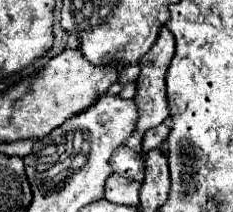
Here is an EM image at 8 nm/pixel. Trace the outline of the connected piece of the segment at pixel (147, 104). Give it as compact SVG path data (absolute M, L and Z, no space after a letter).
M163 27L159 31L159 37L155 41L155 45L143 55L141 59L141 73L137 77L137 95L135 95L135 101L139 105L139 121L137 121L137 127L135 131L131 133L131 137L125 141L125 145L129 145L133 151L141 153L141 139L143 139L143 133L151 127L157 127L161 125L167 117L169 117L169 109L167 109L167 91L163 89L163 81L165 81L165 73L171 65L171 59L175 55L175 37L171 37L171 31L167 27Z

